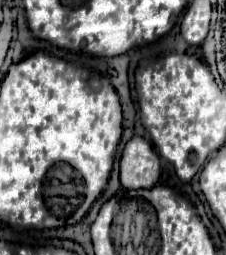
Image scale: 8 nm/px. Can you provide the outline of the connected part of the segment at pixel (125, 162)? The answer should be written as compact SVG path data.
M134 135L120 157L120 183L124 189L154 187L160 177L160 157L154 155L152 145Z

